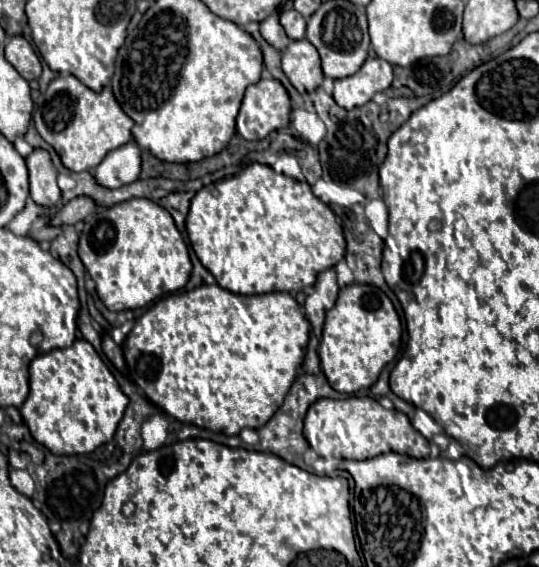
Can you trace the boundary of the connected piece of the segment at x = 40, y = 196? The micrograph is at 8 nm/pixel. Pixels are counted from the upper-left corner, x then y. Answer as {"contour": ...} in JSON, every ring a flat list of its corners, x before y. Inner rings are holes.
{"contour":[[36,148,28,158,26,166,30,172,30,196,40,206,56,206,60,204,60,188,56,184,56,168,50,160,50,154,42,148]]}

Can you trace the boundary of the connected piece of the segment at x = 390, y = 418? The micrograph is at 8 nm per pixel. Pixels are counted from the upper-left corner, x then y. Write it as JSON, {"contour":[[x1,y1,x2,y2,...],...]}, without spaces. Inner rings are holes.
{"contour":[[352,396,344,400,316,400,306,412,304,436,312,450,322,458,368,460,384,452,400,452,412,458,426,458,430,452,428,440,410,424,404,412,386,410,368,396]]}

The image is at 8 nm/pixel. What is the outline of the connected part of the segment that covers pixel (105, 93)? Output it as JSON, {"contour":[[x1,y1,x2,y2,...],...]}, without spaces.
{"contour":[[60,74,50,82,44,96,46,102,42,106,42,114,34,116,36,130,58,152,62,164,72,172,94,170,106,158,106,152,112,152,114,148,120,148,132,140,130,130,134,120,122,112,108,86,104,86,102,92,94,92,76,76]]}

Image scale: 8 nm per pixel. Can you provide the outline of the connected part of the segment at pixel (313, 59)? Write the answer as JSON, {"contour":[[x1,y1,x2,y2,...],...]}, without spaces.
{"contour":[[302,38,302,40,292,40,292,42,288,44,288,48,282,50,282,70,284,70,286,78,290,80,290,84,292,84,300,94,304,94,304,92,314,92,314,90,322,84,322,80,324,80,324,74,322,74,322,68,320,68,318,50,316,50,306,38]]}

